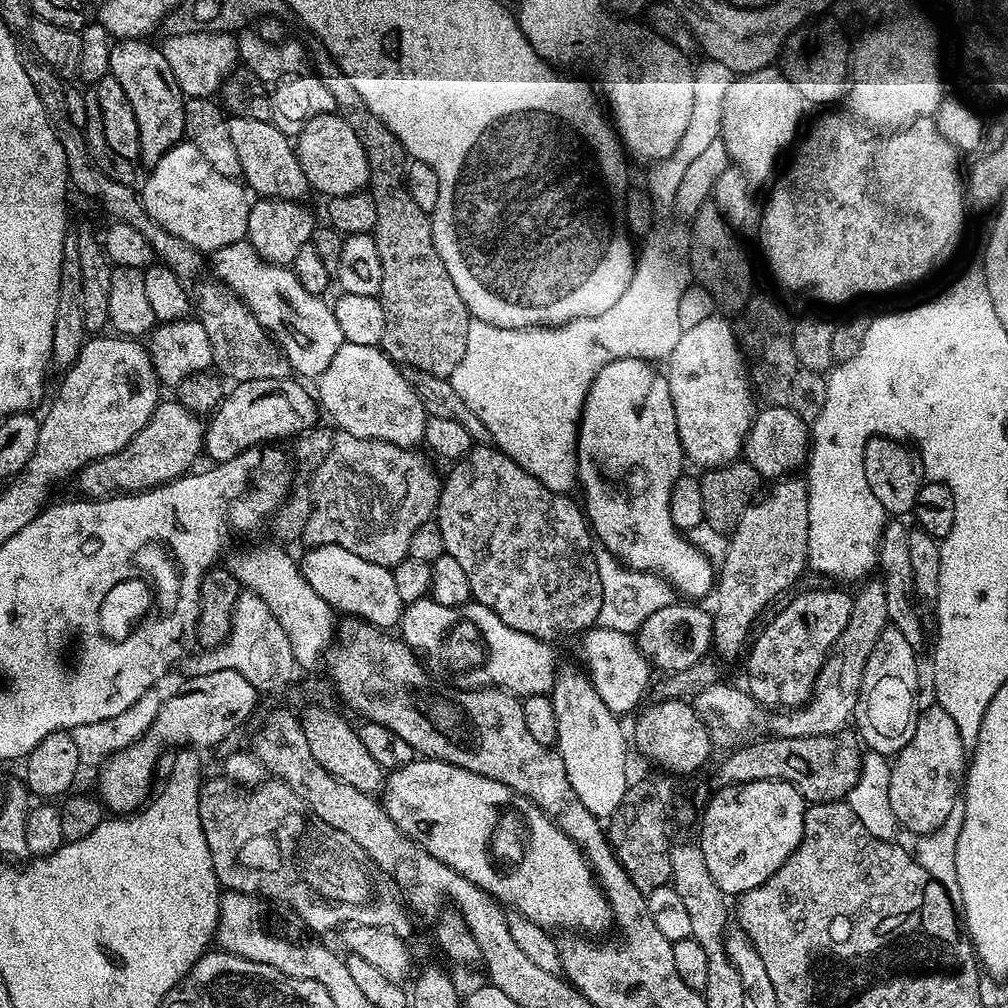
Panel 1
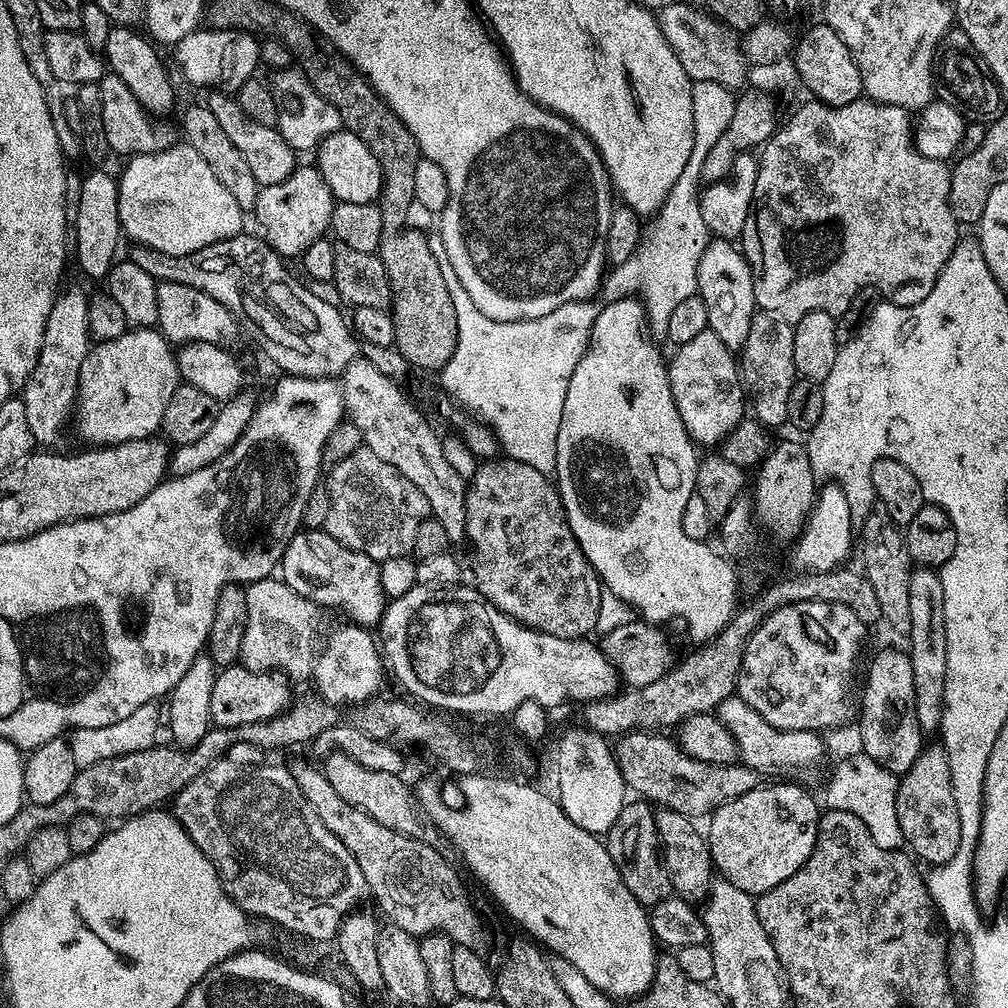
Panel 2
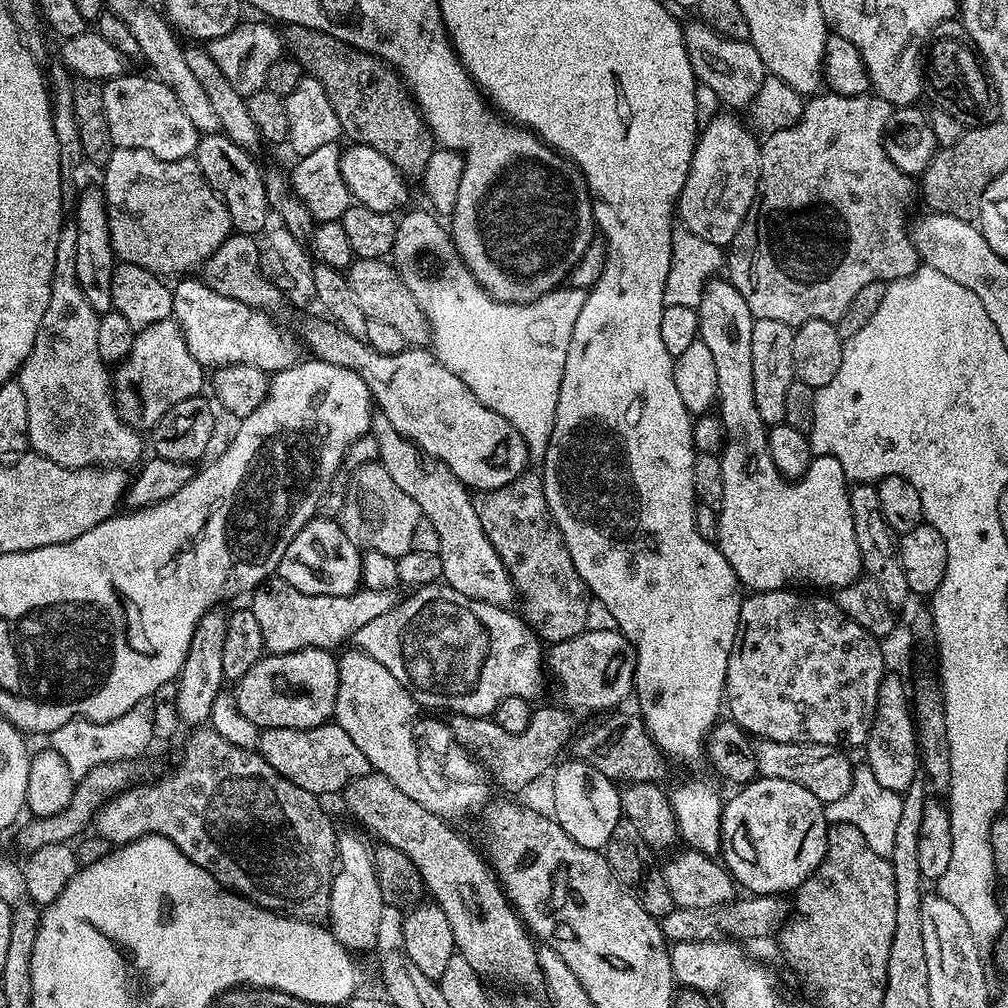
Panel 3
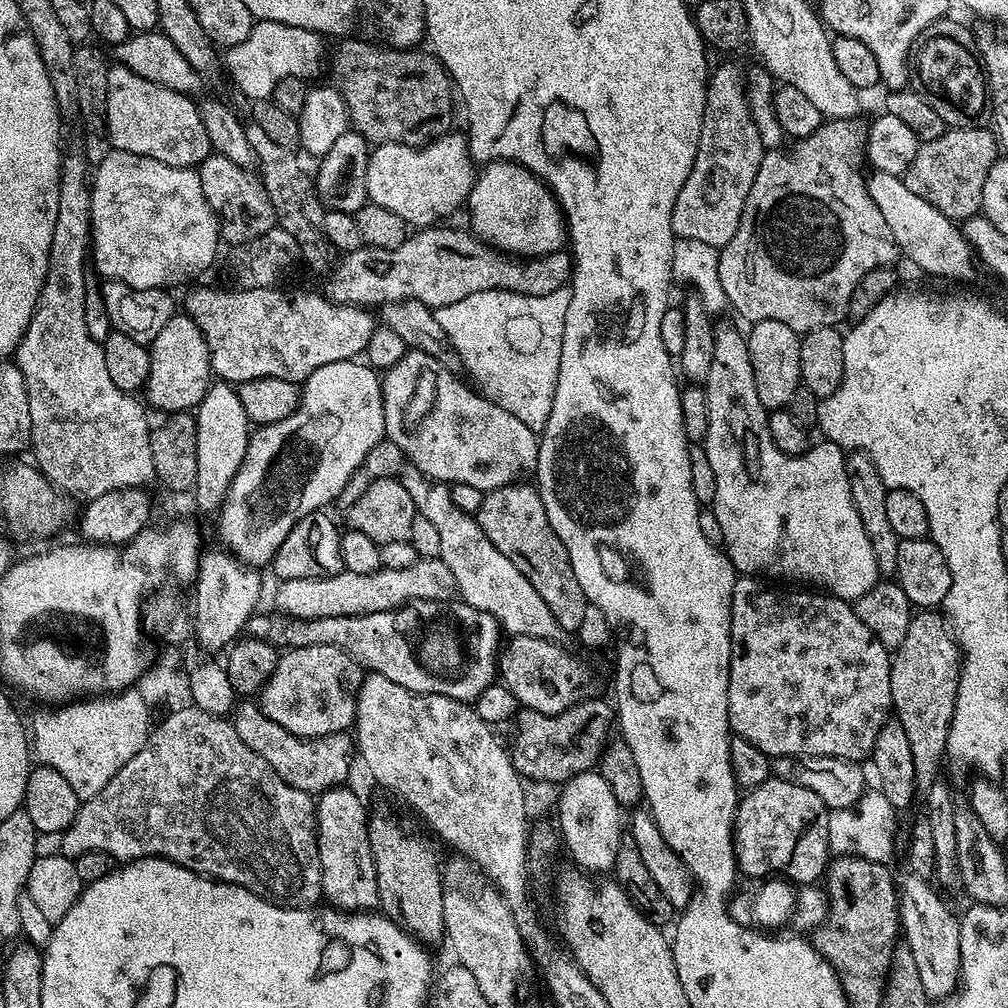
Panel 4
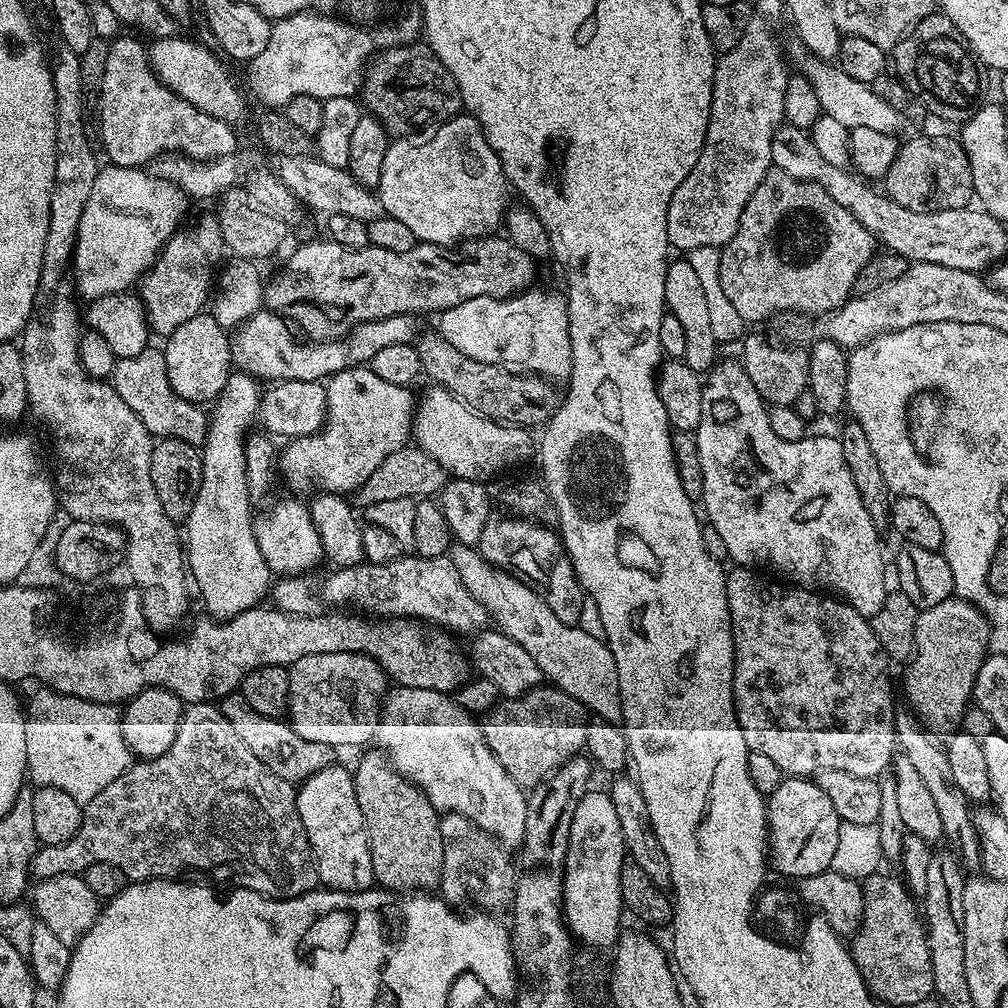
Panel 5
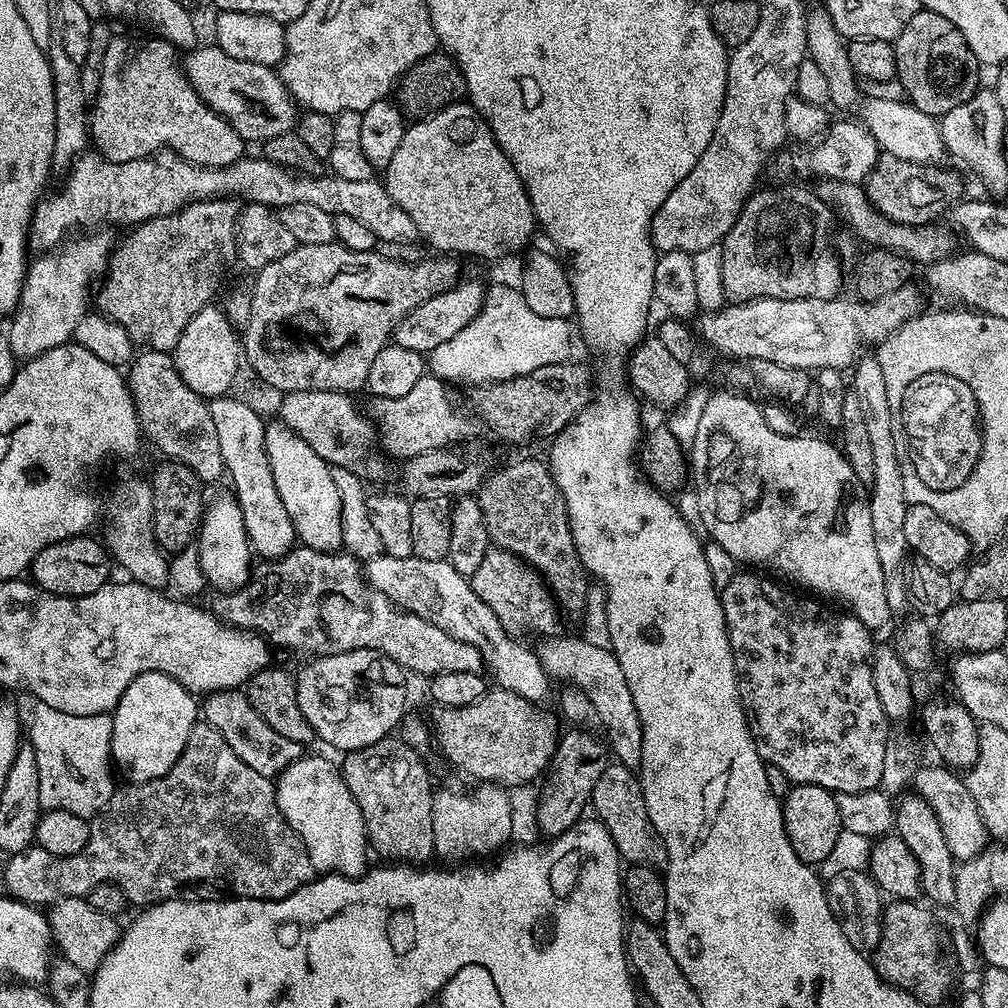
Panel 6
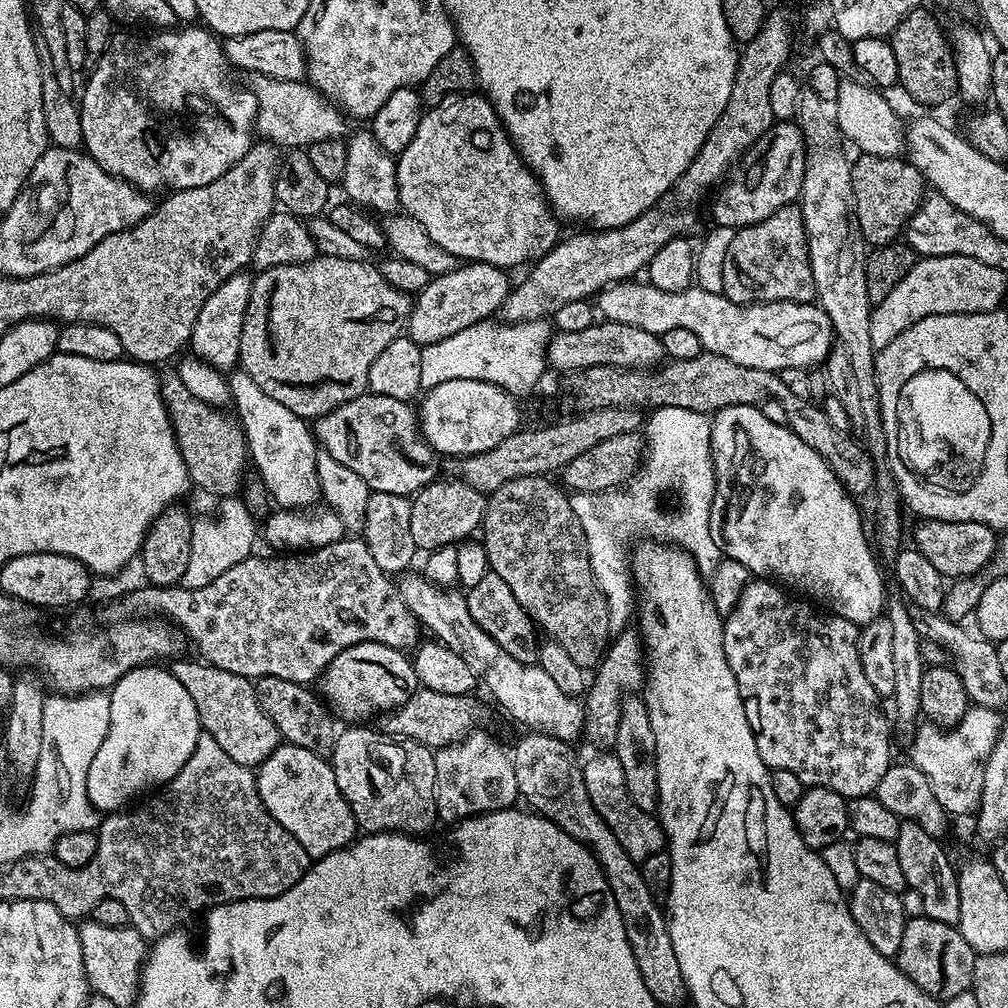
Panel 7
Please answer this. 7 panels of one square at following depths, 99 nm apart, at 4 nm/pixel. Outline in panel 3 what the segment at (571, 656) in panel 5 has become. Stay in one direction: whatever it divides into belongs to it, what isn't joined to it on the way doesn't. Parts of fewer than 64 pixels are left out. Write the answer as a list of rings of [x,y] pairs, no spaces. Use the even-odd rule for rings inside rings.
[[[373,415],[370,432],[378,442],[379,463],[384,465],[396,485],[405,494],[410,494],[414,502],[418,502],[421,517],[434,522],[434,530],[438,530],[443,583],[472,600],[501,606],[511,605],[511,600],[516,596],[516,587],[512,585],[498,550],[494,550],[490,538],[486,538],[482,522],[478,522],[469,489],[444,464],[426,462],[420,449],[404,439],[402,434],[398,434],[398,430],[394,430],[384,415]]]

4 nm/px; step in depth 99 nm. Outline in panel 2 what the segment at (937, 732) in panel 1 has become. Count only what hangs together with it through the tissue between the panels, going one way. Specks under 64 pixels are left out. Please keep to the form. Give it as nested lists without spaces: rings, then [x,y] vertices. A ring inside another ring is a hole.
[[[925,747],[910,770],[902,773],[896,785],[896,804],[898,826],[901,827],[904,843],[911,855],[917,861],[925,860],[928,866],[950,862],[958,850],[960,827],[958,806],[954,802],[954,786],[950,786],[948,755],[944,753],[943,747]]]

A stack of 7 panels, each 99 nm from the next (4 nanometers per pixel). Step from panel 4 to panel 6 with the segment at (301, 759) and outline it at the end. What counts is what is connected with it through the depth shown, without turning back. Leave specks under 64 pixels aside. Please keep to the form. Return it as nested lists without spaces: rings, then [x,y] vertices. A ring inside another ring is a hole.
[[[230,688],[225,692],[211,693],[203,701],[202,716],[207,724],[218,730],[218,734],[222,734],[222,738],[226,738],[226,746],[230,746],[230,750],[234,750],[234,754],[238,754],[238,758],[242,758],[242,762],[250,766],[250,770],[258,770],[258,774],[263,776],[269,778],[279,776],[282,770],[286,770],[286,766],[299,760],[302,755],[301,744],[290,742],[290,738],[282,738],[278,730],[266,726],[258,710],[250,706],[243,691]]]

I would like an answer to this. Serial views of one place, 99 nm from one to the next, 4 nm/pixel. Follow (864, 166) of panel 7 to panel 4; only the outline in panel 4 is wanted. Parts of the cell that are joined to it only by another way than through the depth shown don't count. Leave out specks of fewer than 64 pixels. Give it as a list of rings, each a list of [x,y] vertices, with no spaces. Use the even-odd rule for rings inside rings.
[[[951,127],[939,138],[920,144],[902,179],[914,194],[942,210],[951,220],[963,222],[981,213],[982,186],[999,156],[999,141],[991,129]]]

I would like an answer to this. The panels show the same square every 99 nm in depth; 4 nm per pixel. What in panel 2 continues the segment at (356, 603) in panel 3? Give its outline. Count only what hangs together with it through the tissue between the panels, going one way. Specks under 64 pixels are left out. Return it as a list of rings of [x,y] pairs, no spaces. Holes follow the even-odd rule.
[[[280,578],[258,580],[247,585],[244,593],[246,634],[242,638],[239,663],[255,672],[282,672],[292,682],[307,681],[322,644],[320,627],[324,624],[325,613],[320,605],[290,590],[290,586]]]

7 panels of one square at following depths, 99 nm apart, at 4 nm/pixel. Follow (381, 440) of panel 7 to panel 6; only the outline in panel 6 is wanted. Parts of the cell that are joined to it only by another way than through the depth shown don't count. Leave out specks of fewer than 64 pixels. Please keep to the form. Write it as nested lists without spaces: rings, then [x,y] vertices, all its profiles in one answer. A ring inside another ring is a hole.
[[[302,390],[289,392],[280,404],[279,419],[318,458],[332,467],[346,467],[365,482],[380,480],[388,472],[389,461],[385,453],[378,450],[378,429],[367,415],[360,413],[353,397],[347,392],[327,392],[326,390]],[[385,460],[385,461],[384,461]]]

